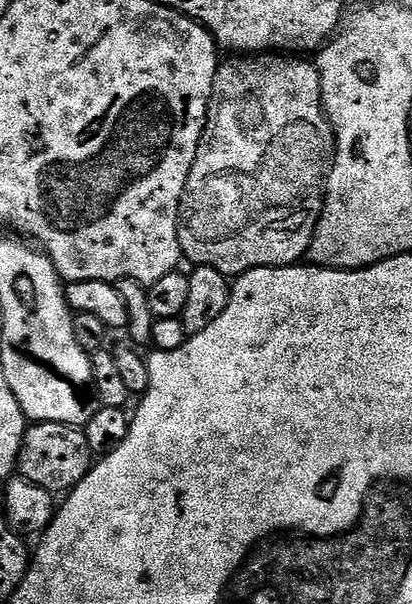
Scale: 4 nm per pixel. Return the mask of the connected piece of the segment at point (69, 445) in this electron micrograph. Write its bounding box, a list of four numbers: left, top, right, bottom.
[16,421,95,495]

